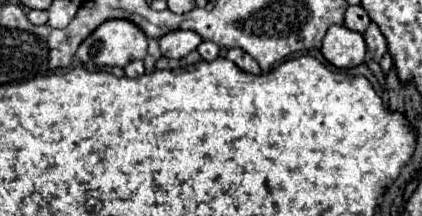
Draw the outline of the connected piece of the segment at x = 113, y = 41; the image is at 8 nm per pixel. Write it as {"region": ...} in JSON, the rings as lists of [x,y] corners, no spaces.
{"region":[[[111,19],[99,25],[77,49],[83,65],[127,67],[135,59],[145,59],[147,37],[125,19]]]}

